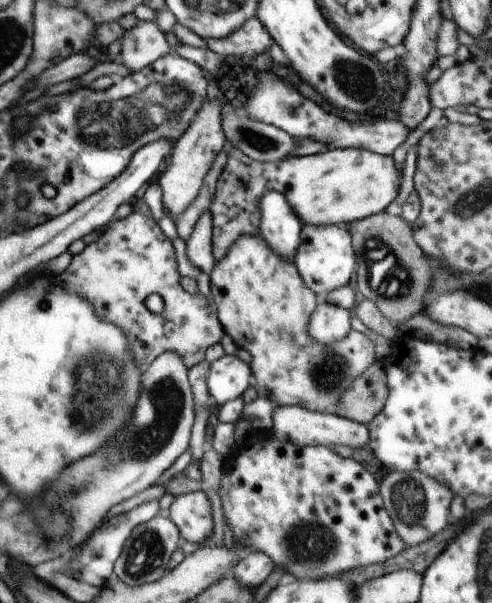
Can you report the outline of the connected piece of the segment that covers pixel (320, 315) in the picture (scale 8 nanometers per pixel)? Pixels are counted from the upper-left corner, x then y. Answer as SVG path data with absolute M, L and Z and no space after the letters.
M319 298L309 320L309 336L327 346L341 345L351 330L353 313Z

